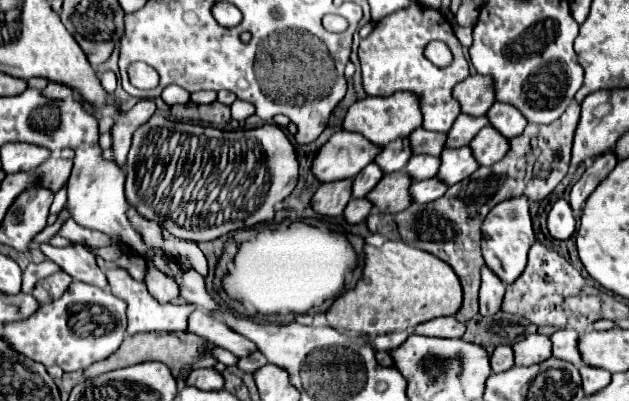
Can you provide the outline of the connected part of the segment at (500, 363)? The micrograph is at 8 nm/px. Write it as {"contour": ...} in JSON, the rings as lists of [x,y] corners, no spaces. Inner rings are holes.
{"contour":[[[498,346],[490,356],[490,366],[492,366],[492,372],[504,372],[504,370],[512,368],[514,366],[512,348],[510,346]]]}

